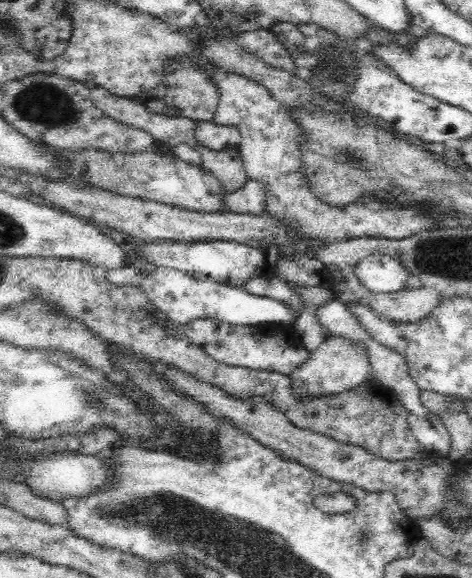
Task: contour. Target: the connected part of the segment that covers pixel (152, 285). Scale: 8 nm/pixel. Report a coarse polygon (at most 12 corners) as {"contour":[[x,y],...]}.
{"contour":[[136,258],[108,270],[180,325],[294,325],[273,296],[195,280]]}

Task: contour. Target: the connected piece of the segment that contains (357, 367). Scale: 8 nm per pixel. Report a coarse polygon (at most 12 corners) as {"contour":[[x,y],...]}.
{"contour":[[328,334],[292,374],[297,398],[371,380],[365,344]]}

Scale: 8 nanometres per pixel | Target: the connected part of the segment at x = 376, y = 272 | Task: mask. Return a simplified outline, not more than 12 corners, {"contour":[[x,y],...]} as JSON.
{"contour":[[366,255],[354,273],[371,294],[424,287],[400,262]]}

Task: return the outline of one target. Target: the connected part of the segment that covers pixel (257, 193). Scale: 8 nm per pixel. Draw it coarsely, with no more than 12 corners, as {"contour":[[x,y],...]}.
{"contour":[[250,181],[225,194],[232,213],[264,214],[266,193]]}

